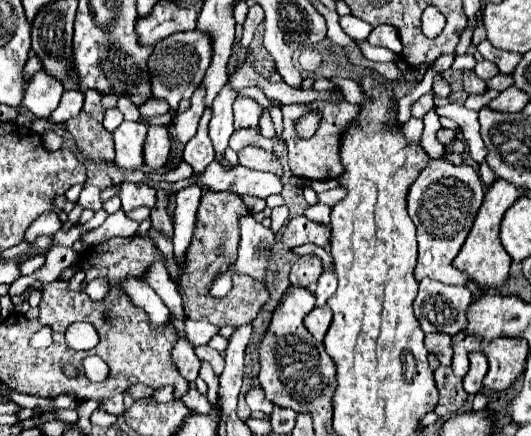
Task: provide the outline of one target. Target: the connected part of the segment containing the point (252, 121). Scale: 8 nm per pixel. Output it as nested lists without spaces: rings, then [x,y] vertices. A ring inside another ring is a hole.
[[[239,96],[233,104],[233,112],[235,112],[235,130],[237,128],[259,128],[263,106],[257,104],[253,98]]]

